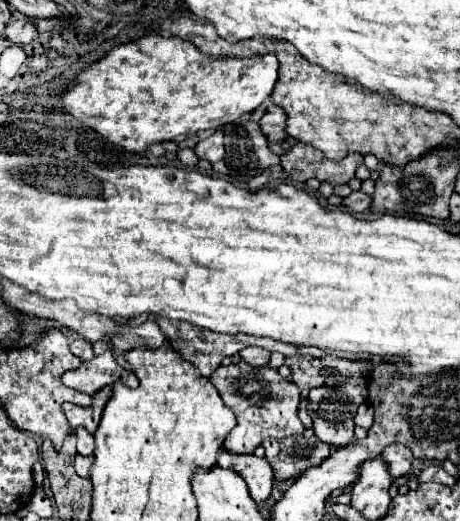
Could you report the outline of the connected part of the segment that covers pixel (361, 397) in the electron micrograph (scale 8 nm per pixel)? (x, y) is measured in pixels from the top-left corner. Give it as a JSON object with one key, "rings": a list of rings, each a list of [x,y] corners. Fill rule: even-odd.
{"rings":[[[362,376],[358,378],[348,378],[346,382],[342,382],[340,386],[320,386],[310,390],[308,394],[308,414],[314,422],[314,434],[316,438],[320,438],[322,442],[340,448],[352,442],[354,438],[354,414],[358,410],[358,406],[366,400],[368,396],[368,386],[366,380]]]}

